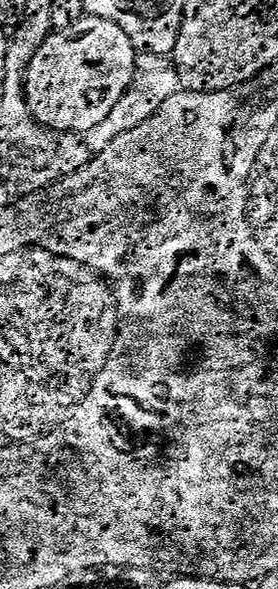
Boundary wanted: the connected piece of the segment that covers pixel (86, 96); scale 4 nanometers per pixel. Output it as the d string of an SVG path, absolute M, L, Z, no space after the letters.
M86 19L75 27L58 29L22 72L25 74L21 77L20 100L29 122L42 133L96 133L115 107L119 107L123 95L127 95L127 87L131 87L135 75L138 52L120 25L112 25L109 21Z

